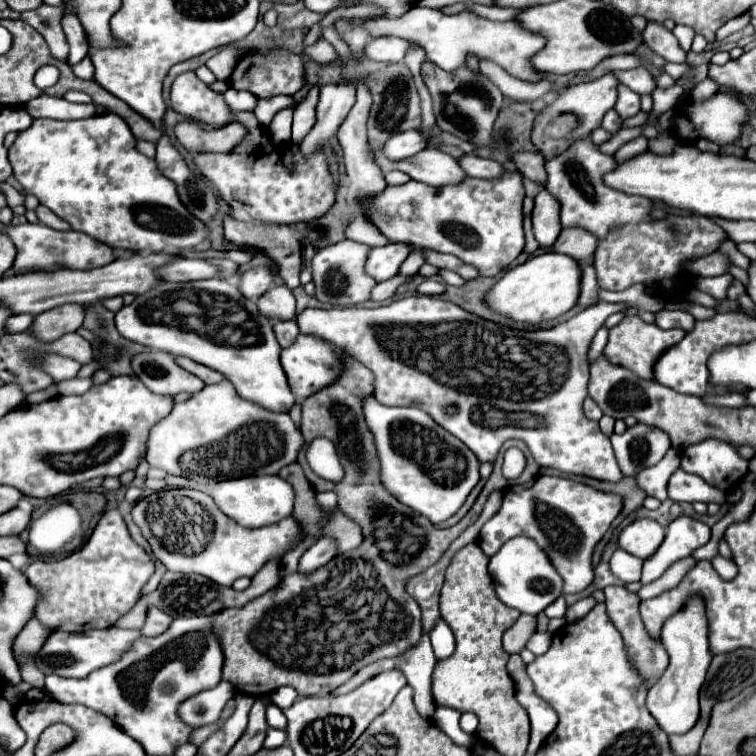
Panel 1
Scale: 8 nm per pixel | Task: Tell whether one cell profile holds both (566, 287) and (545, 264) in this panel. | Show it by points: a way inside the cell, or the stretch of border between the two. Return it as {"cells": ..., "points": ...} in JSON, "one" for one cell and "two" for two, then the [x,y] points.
{"cells":"one","points":[[554,277]]}

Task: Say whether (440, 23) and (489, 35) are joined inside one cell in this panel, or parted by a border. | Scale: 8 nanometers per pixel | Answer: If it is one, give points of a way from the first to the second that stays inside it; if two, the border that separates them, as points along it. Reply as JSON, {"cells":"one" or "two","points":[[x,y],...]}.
{"cells":"one","points":[[465,40]]}

